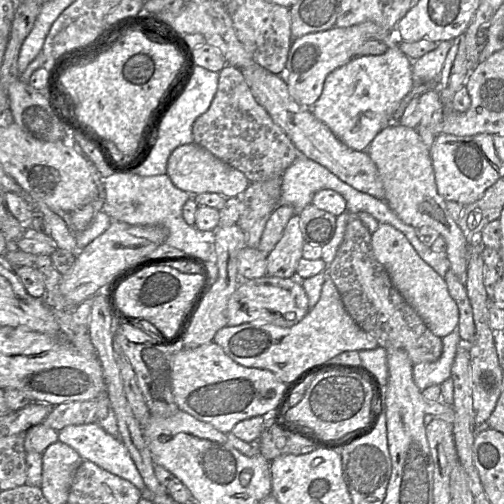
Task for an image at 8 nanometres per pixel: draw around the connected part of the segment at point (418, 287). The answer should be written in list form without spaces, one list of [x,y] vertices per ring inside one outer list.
[[[381,223],[372,234],[371,244],[377,261],[386,269],[394,287],[415,309],[431,332],[443,338],[457,329],[459,310],[447,284],[416,252],[407,237],[391,224]]]

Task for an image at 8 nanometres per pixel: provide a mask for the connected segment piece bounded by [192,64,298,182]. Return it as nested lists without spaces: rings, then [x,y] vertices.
[[[226,64],[219,71],[217,92],[205,113],[192,126],[194,142],[241,171],[250,182],[282,176],[297,158],[288,136],[256,101],[240,69]]]

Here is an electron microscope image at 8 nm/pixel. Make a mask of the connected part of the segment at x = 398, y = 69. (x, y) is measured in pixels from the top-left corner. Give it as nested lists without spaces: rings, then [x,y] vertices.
[[[395,37],[383,54],[357,55],[329,73],[319,98],[310,108],[312,114],[350,149],[367,150],[373,138],[393,122],[393,114],[416,81],[434,84],[453,44],[441,41],[434,50],[412,61],[400,50],[397,40]]]

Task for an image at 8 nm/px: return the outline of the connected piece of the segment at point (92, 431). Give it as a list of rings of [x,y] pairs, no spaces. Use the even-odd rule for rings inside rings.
[[[97,423],[68,425],[57,433],[58,441],[73,448],[82,460],[89,460],[128,480],[140,491],[145,489],[143,479],[124,444],[118,437],[105,432]]]

